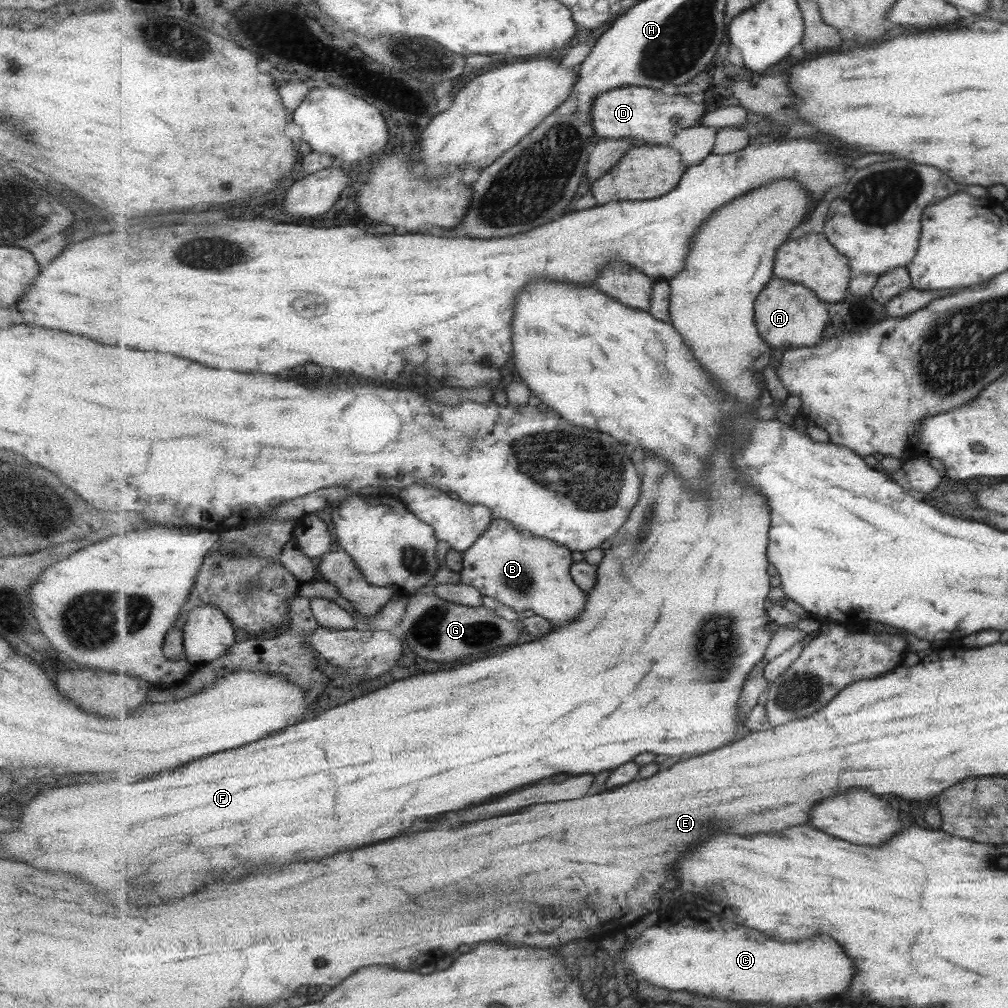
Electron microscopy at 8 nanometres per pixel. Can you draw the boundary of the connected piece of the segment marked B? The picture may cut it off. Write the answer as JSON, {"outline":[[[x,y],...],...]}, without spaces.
{"outline":[[[494,519],[485,534],[464,552],[464,567],[460,573],[462,582],[478,588],[483,596],[500,600],[519,614],[532,610],[534,614],[550,620],[554,626],[565,626],[575,622],[585,612],[588,603],[588,594],[572,577],[574,564],[573,551],[569,547],[536,534],[525,537],[509,520]]]}

